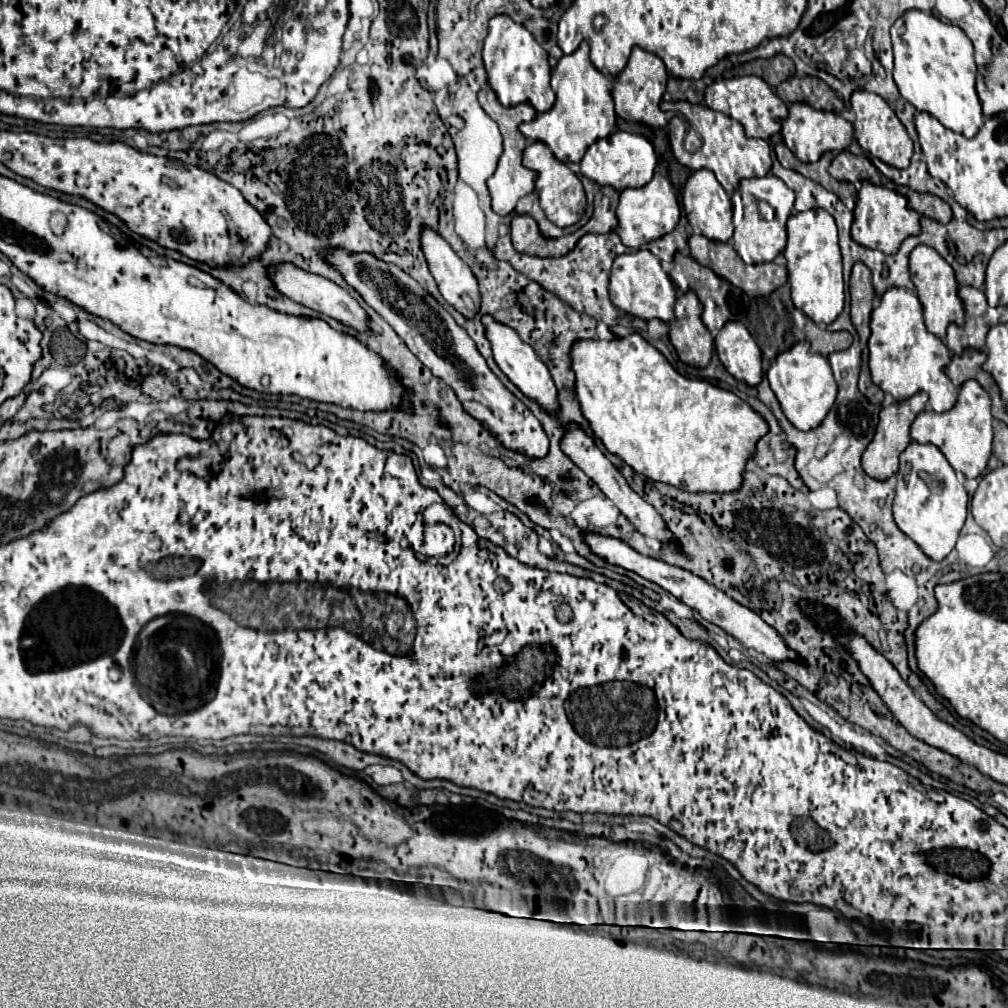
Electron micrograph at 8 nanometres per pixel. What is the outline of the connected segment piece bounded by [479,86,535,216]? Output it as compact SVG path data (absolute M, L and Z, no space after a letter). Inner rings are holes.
M483 86L483 88L479 90L479 104L481 104L481 108L499 124L499 130L501 130L501 134L503 134L503 146L505 146L505 150L503 150L503 156L501 156L501 160L499 160L499 166L497 166L495 174L487 180L487 186L489 186L489 192L491 192L493 210L495 210L497 214L505 216L505 214L511 214L511 212L515 210L515 204L517 204L519 198L523 198L523 196L527 196L527 194L531 194L531 192L535 190L535 172L523 168L523 164L521 164L521 154L523 154L523 150L525 150L525 146L527 146L525 136L521 136L521 132L519 132L519 128L517 128L517 126L523 122L523 120L521 120L521 110L519 110L517 106L513 106L513 108L503 108L503 106L499 104L495 92L493 92L489 86Z

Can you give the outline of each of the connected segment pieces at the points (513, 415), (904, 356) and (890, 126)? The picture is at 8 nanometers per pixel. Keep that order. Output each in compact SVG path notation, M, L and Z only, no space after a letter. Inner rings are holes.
M333 252L329 256L329 262L337 264L337 268L341 268L341 274L347 280L347 284L353 286L363 296L363 300L375 312L379 312L379 316L385 318L385 322L399 334L399 338L407 344L407 348L433 372L433 376L441 378L447 386L453 388L453 392L457 394L457 398L463 404L465 412L469 416L473 416L491 436L495 436L501 446L505 446L507 450L519 452L519 454L523 454L527 458L545 458L547 456L549 438L543 432L539 420L529 412L529 408L521 400L517 400L499 382L499 378L487 366L485 358L477 352L477 346L473 344L469 334L453 320L453 316L429 292L425 292L409 274L405 274L395 264L385 264L385 262L381 262L381 260L377 260L377 258L369 256L369 254L353 254L353 256L349 256L347 252Z
M891 288L889 292L885 292L885 296L881 296L879 308L875 308L871 312L871 338L869 338L867 346L869 346L871 378L885 394L891 394L895 402L903 402L917 392L927 392L929 406L935 412L947 412L955 406L957 388L945 374L945 366L951 362L951 352L937 336L927 332L927 328L923 324L923 310L921 310L921 304L919 304L919 298L915 296L915 292L911 292L907 288Z
M855 90L851 96L851 108L855 112L853 128L859 146L885 164L891 164L895 168L907 168L913 156L913 140L909 138L905 126L899 122L891 106L879 94L873 94L869 90Z

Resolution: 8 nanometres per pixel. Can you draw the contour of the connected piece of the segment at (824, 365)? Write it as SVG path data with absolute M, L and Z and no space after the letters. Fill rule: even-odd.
M807 340L799 342L791 350L779 354L775 364L769 368L767 378L769 378L771 390L775 392L779 404L781 404L783 414L797 430L807 432L807 430L821 426L821 422L825 420L825 416L829 414L829 410L835 402L837 384L835 384L835 378L833 378L827 358L811 352Z

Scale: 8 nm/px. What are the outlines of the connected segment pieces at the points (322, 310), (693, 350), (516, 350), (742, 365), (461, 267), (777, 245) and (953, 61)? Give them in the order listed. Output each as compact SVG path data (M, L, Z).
M281 264L281 268L271 268L271 278L273 278L277 290L281 294L285 294L287 298L291 298L291 300L295 300L295 302L319 312L319 314L325 314L325 316L329 316L329 318L333 318L333 320L341 322L343 326L349 326L357 332L371 330L369 314L359 306L359 302L347 290L343 290L335 282L325 280L321 276L301 272L299 268L293 268L293 264Z
M689 290L675 303L675 319L669 324L669 340L677 356L695 368L705 368L713 356L713 336L701 322L703 306Z
M483 316L483 324L487 328L487 338L493 346L493 358L497 362L497 366L503 370L503 374L531 400L535 400L547 414L557 414L559 412L559 400L557 400L557 388L549 376L549 370L545 368L545 364L537 358L537 354L533 352L533 348L529 344L525 344L517 332L513 332L513 328L497 324L491 316Z
M731 320L719 330L715 336L715 350L721 364L733 378L749 386L757 386L761 382L761 352L741 322Z
M425 228L425 232L421 232L421 248L423 248L423 254L429 262L429 270L439 286L439 292L441 296L465 318L473 318L477 312L479 312L479 306L481 306L481 294L479 294L479 286L477 286L477 278L475 274L471 272L471 268L453 252L453 248L441 238L437 236L437 232Z
M773 174L763 178L749 178L740 182L731 197L733 207L733 246L746 264L763 264L775 260L785 250L787 232L785 222L791 216L795 194L785 186L785 182Z
M907 10L891 28L893 42L893 78L901 96L919 112L929 112L945 128L973 138L985 122L979 96L975 92L977 66L973 60L973 44L965 32L941 22L931 12Z

